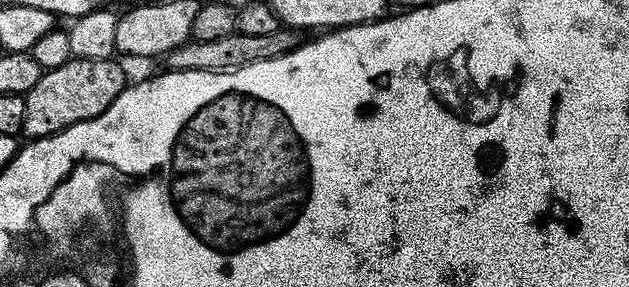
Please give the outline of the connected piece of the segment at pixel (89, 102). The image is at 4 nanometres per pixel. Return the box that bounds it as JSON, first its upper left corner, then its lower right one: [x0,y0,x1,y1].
[22,59,126,141]

